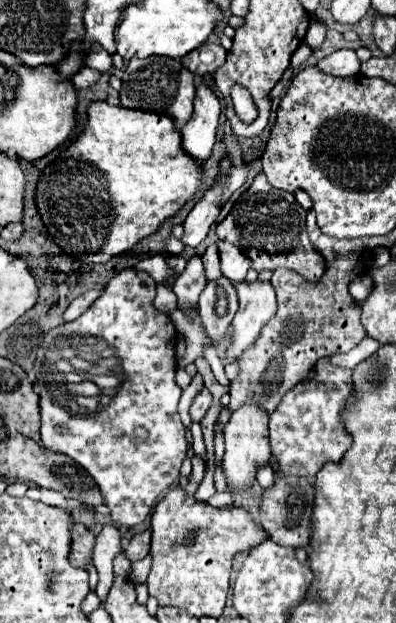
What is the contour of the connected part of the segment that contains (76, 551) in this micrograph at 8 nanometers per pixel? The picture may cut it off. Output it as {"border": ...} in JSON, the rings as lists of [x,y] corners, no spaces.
{"border":[[[73,523],[71,551],[69,551],[69,559],[73,567],[85,567],[87,563],[91,563],[93,545],[95,545],[95,535],[85,525]]]}

